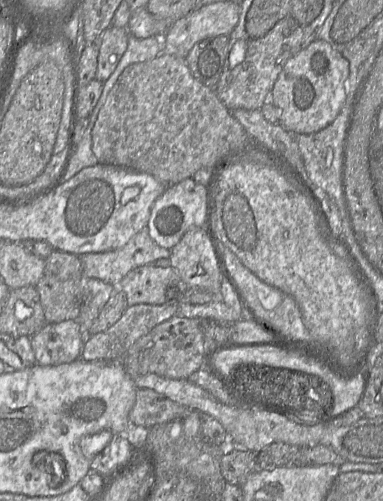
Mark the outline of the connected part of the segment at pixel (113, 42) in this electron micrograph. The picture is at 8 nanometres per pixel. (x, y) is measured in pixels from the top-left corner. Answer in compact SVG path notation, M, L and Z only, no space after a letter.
M110 26L102 34L99 42L96 79L105 82L114 72L128 45L127 28Z

